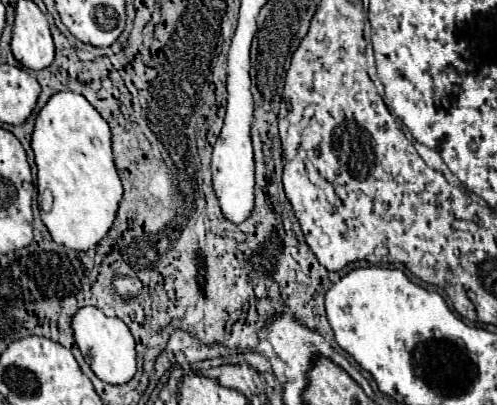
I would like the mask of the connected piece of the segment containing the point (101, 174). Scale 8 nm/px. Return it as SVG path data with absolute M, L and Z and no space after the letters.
M57 92L49 98L49 102L41 108L35 118L35 128L31 136L31 148L35 152L37 164L37 186L39 192L51 194L51 206L41 206L39 214L43 224L47 226L51 238L71 250L89 250L95 248L101 238L109 232L115 212L123 194L121 180L117 176L113 156L111 156L111 132L109 124L101 118L101 114L75 92Z

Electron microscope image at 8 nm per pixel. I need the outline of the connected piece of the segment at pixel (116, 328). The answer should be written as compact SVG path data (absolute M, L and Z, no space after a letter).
M83 306L83 310L77 310L75 318L71 318L71 328L85 362L91 366L99 380L107 384L125 384L133 378L137 370L135 340L121 318L107 318L99 308Z

